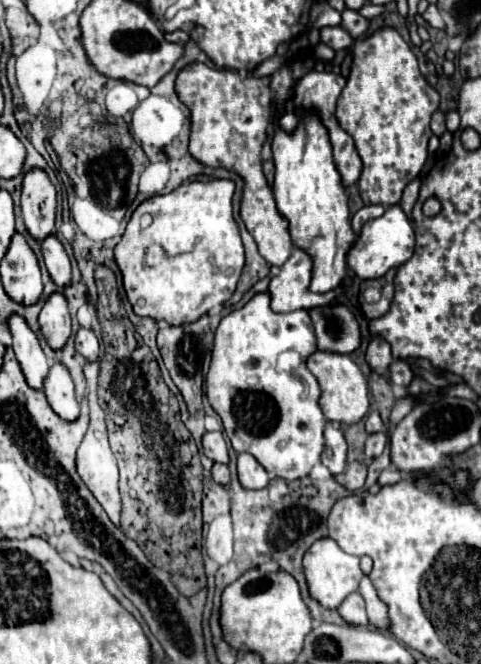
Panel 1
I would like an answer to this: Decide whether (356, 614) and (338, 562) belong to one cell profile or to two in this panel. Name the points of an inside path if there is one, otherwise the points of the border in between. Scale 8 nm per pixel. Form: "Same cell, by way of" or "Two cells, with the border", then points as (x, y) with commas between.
Two cells, with the border (337, 610), (341, 606), (341, 603), (343, 603), (343, 601), (347, 598), (347, 595), (350, 595), (351, 593), (354, 593), (355, 591), (359, 590)

